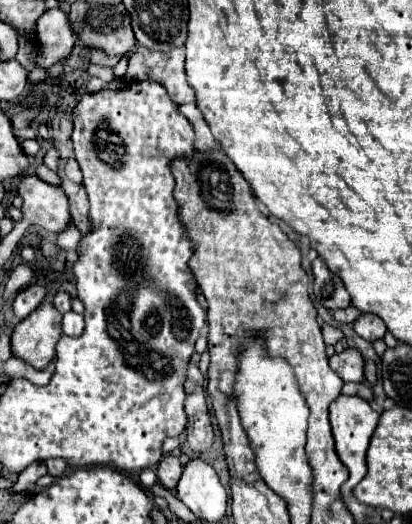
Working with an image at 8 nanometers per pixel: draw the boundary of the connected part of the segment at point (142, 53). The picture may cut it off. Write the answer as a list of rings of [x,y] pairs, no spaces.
[[[137,45],[129,53],[129,69],[125,73],[127,81],[157,81],[161,83],[173,103],[193,103],[195,91],[185,81],[185,51],[153,51]]]

